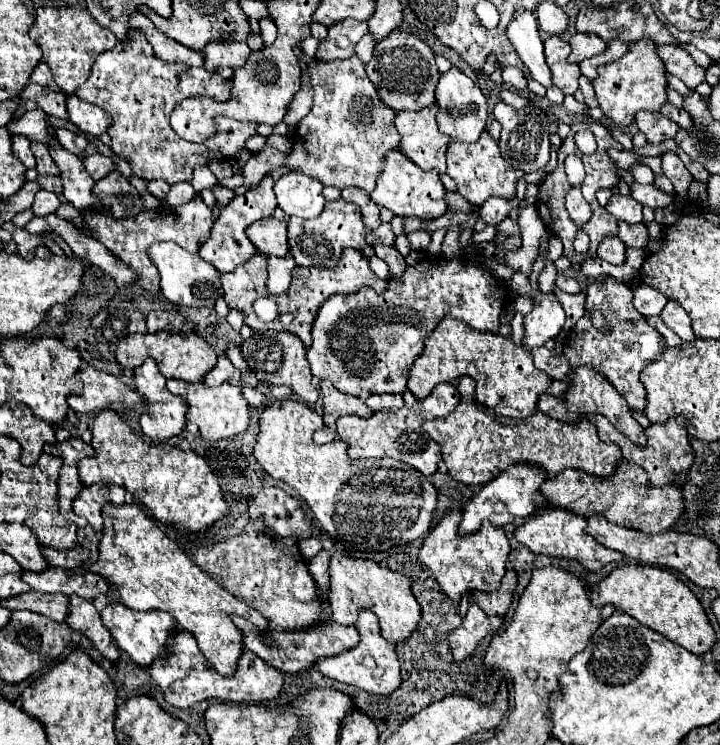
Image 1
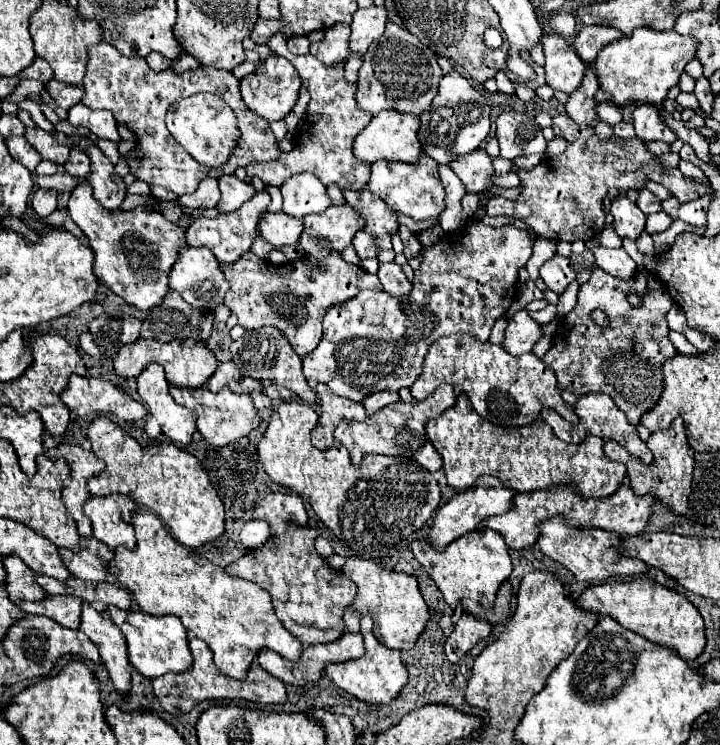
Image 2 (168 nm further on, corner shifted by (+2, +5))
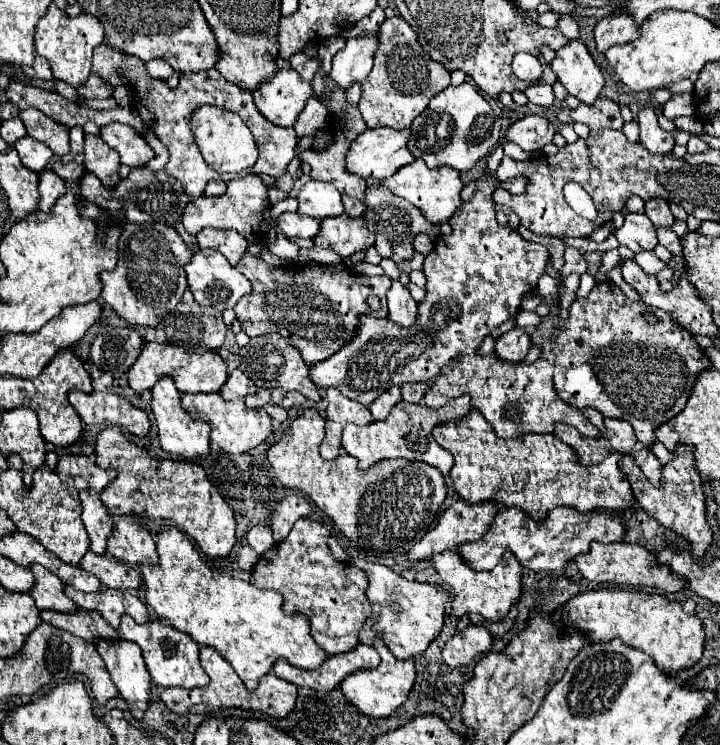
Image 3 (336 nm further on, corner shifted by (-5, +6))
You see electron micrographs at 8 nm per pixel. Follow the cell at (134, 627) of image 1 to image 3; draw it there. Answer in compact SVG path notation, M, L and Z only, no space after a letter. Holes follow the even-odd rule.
M128 614L122 616L120 624L120 636L126 640L136 642L142 648L142 656L146 662L146 668L152 676L152 682L168 688L168 686L182 686L182 688L194 688L194 686L206 686L208 684L208 674L198 662L198 644L186 634L180 632L172 626L164 626L160 622L146 622L146 624L136 624L134 618Z

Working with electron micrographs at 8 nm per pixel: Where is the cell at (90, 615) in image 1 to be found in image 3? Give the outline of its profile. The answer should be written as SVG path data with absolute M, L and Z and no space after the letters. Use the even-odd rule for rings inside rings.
M96 640L94 642L100 656L106 662L106 668L120 692L128 702L128 708L136 720L142 720L148 700L150 700L150 676L144 668L140 646L130 640Z

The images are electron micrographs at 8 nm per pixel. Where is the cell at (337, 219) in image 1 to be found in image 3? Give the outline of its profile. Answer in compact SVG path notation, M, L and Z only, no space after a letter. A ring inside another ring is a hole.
M348 214L336 218L324 218L320 222L320 232L314 238L320 248L330 248L342 258L366 250L374 244L374 234L368 230L362 218L352 218Z

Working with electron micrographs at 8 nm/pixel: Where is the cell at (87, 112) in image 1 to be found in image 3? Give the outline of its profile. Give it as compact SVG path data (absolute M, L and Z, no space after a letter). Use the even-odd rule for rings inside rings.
M110 122L100 128L100 138L120 154L120 162L130 168L140 168L148 162L154 154L146 140L130 126Z

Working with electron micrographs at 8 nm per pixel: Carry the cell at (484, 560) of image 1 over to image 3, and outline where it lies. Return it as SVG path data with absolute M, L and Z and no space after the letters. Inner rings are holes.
M448 550L448 552L436 554L436 556L432 556L430 562L434 564L434 568L442 576L442 580L454 590L452 614L456 618L460 618L464 614L470 614L470 612L478 612L486 620L498 622L508 614L512 604L520 596L520 590L522 590L522 566L520 566L520 562L516 560L516 556L510 550L504 552L502 560L498 562L498 566L494 570L484 570L484 572L472 570L464 562L464 558L458 554L458 550Z

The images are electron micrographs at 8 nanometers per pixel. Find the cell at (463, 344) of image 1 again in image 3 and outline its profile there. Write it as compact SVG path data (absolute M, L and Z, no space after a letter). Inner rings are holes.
M460 354L460 358L448 362L440 376L430 384L424 394L424 402L430 408L444 406L450 398L468 394L472 398L472 406L482 412L482 416L492 424L494 432L500 438L518 438L520 434L544 434L554 432L556 422L564 422L574 426L582 436L598 436L600 430L590 424L590 420L556 394L552 386L552 362L540 358L532 364L518 362L508 364L492 354Z

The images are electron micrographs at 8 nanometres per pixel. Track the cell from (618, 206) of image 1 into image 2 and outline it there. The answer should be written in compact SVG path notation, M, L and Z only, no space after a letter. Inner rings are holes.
M619 195L617 201L613 201L611 205L611 215L615 217L613 225L615 225L615 233L621 237L621 239L631 239L635 241L643 227L645 227L645 215L641 213L641 209L631 203L627 197Z

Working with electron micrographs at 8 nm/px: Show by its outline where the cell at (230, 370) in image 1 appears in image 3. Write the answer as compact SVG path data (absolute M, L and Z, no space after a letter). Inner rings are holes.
M236 368L236 370L228 376L226 384L222 386L220 396L222 396L224 400L234 400L234 398L244 398L244 396L254 394L254 392L256 392L256 384L254 384L240 368Z

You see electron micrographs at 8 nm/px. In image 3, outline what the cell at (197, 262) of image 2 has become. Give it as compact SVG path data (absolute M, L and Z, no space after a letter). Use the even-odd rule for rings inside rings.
M198 250L192 258L192 262L184 268L186 278L188 278L188 288L192 290L196 302L200 306L214 306L216 310L226 310L234 308L236 302L252 290L250 282L246 280L244 274L240 274L220 252L216 250Z

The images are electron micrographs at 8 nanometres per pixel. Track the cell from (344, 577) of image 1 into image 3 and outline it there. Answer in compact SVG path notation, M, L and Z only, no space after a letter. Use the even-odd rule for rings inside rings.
M362 558L352 560L354 566L358 566L368 576L368 590L366 596L372 604L372 614L368 616L366 624L360 630L360 642L372 644L376 636L384 636L384 644L388 650L400 658L412 658L414 654L422 654L428 644L440 634L444 624L444 606L448 600L448 594L438 584L424 584L416 580L406 580L400 574L392 572L390 568L374 562L366 562Z

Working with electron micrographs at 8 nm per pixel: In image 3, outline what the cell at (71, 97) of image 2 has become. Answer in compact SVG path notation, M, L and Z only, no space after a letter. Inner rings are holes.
M90 74L88 82L78 88L78 98L80 100L92 100L92 98L110 98L112 88L108 88L96 74Z

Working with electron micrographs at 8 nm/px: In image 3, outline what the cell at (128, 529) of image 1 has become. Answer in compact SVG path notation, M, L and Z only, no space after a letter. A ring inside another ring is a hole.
M164 526L156 534L156 548L158 548L158 564L138 564L142 574L142 584L146 588L146 604L152 606L152 610L164 618L170 626L190 634L198 644L216 648L234 668L234 672L240 676L240 680L246 684L248 690L254 690L260 676L268 674L278 658L286 658L290 664L312 670L318 668L326 660L326 652L312 640L310 636L310 624L304 616L286 616L282 612L282 596L272 590L258 590L246 580L232 578L228 574L222 574L220 570L212 570L196 550L196 546L190 542L190 538L180 532L174 526Z

